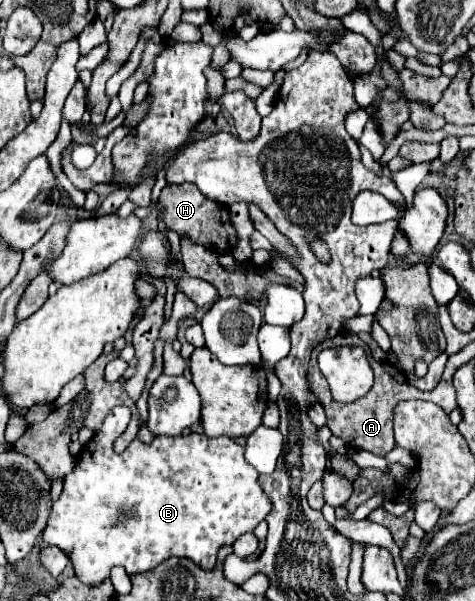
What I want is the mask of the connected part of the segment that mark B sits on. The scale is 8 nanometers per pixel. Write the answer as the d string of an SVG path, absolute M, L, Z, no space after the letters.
M113 407L105 421L103 421L103 427L93 435L93 439L81 447L81 453L77 455L77 461L75 461L75 467L73 471L65 477L65 487L63 487L63 493L61 497L53 503L53 509L51 509L51 515L49 515L49 521L47 521L47 527L43 531L43 543L45 545L55 545L59 547L63 553L67 553L71 565L73 565L73 573L75 577L85 583L85 585L99 585L101 581L105 581L109 577L109 571L117 565L121 565L129 575L135 575L135 573L145 573L153 567L157 567L161 561L169 559L169 557L187 557L191 559L193 563L197 563L201 569L209 571L215 567L215 561L217 561L217 551L219 547L223 545L233 545L233 541L237 537L241 537L243 533L249 533L253 531L263 519L265 515L271 511L271 501L267 499L267 495L263 493L261 485L257 483L257 477L259 473L249 467L249 463L245 461L243 457L243 447L239 443L235 443L233 439L229 437L217 437L217 439L209 439L207 435L199 435L199 433L189 433L189 435L181 435L181 437L155 437L151 443L143 443L139 439L133 439L127 449L123 453L115 453L113 451L113 443L115 439L127 429L127 423L131 419L131 411L127 407Z

